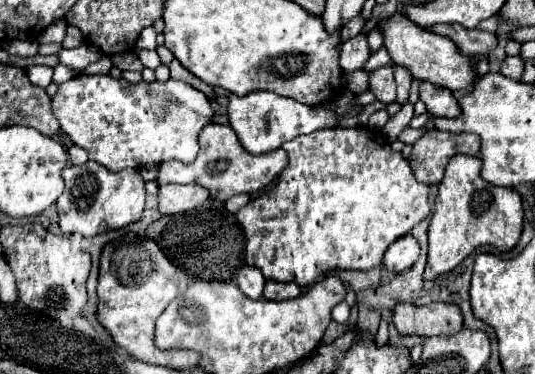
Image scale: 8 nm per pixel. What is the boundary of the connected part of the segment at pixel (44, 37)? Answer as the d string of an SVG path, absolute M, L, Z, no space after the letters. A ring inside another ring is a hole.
M59 18L57 22L53 22L53 24L39 36L39 42L41 42L41 44L47 44L47 42L63 42L65 30L67 30L67 20L65 20L65 18Z

